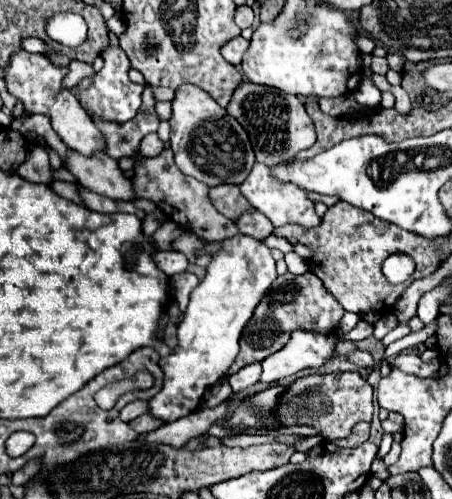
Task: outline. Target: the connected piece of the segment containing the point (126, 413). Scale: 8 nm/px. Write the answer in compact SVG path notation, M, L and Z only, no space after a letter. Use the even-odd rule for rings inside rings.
M135 400L135 402L127 404L125 408L121 408L119 418L121 418L123 422L129 422L129 420L133 420L133 418L137 418L137 416L145 414L145 408L147 408L147 404L145 404L143 400Z

